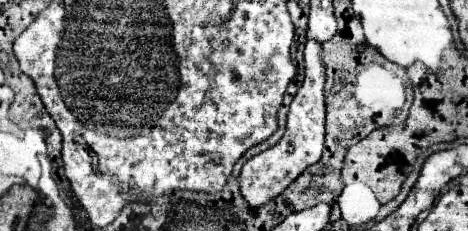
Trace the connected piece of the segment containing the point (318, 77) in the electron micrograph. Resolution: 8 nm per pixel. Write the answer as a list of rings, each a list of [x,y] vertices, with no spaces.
[[[308,41],[304,49],[306,79],[300,85],[288,107],[288,127],[284,137],[270,149],[254,155],[244,163],[240,173],[240,193],[250,207],[260,207],[280,195],[306,167],[320,161],[324,151],[324,65],[320,57],[320,43]]]

